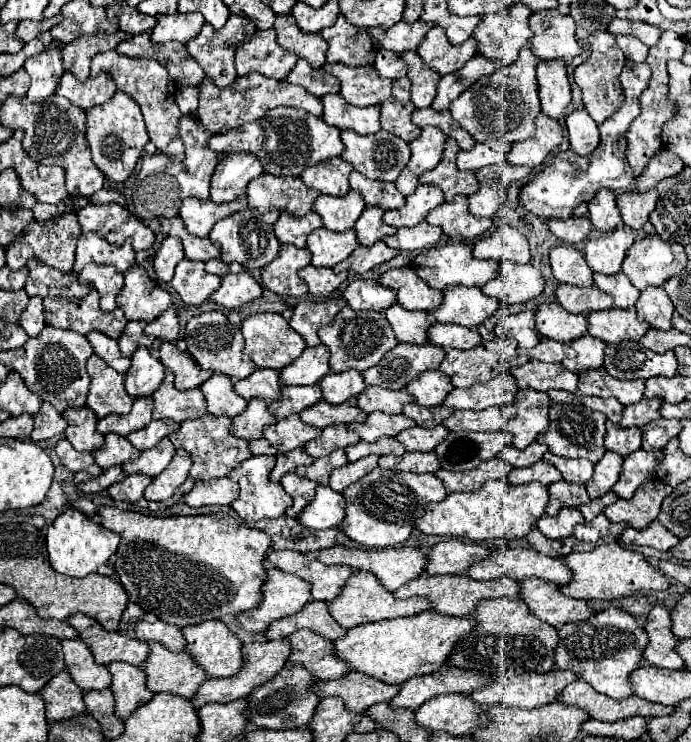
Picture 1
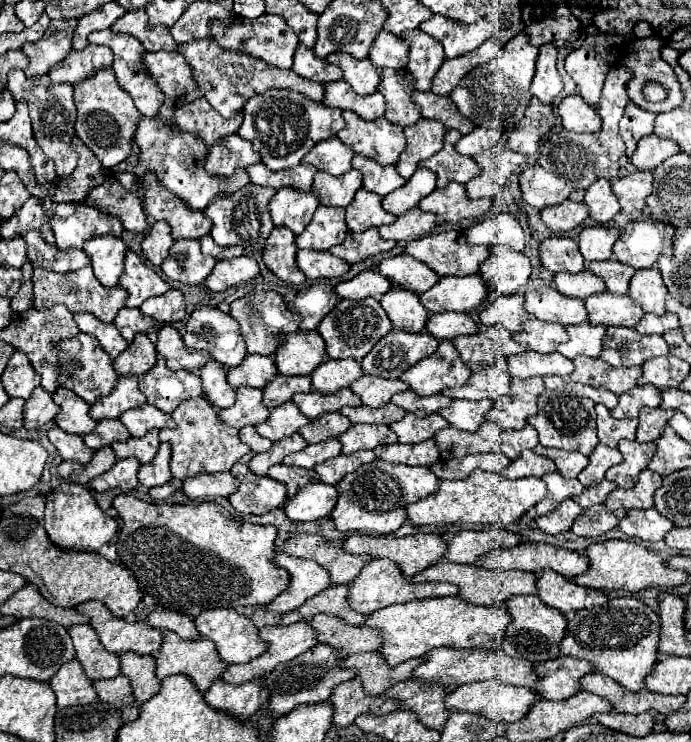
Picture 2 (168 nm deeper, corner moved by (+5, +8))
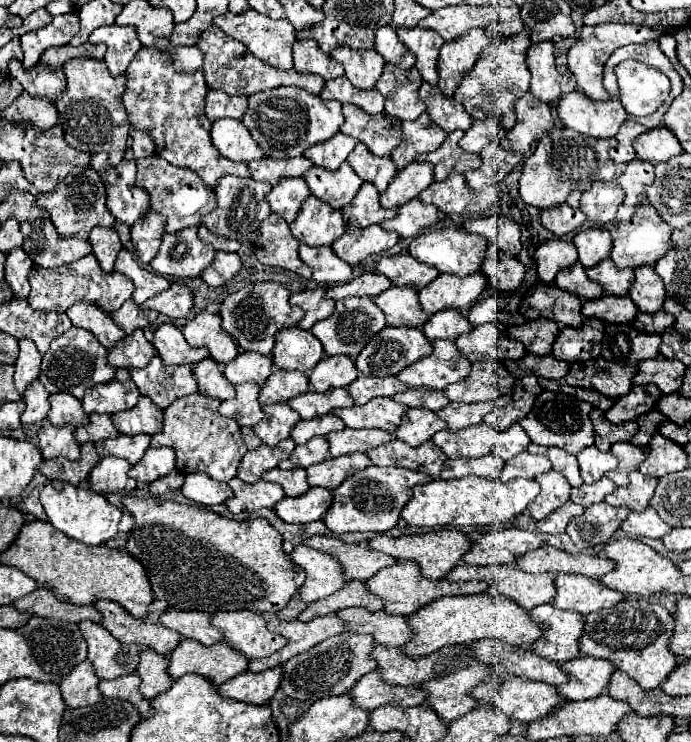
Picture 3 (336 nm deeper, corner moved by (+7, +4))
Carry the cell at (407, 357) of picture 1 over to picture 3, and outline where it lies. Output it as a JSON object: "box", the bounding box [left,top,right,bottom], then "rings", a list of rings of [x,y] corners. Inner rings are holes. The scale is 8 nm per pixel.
{"box":[355,326,433,376],"rings":[[[385,326],[375,338],[369,340],[369,344],[363,348],[363,352],[357,356],[355,366],[365,376],[397,376],[403,368],[413,364],[415,360],[421,360],[433,352],[433,344],[425,338],[423,330],[419,328],[393,328]]]}

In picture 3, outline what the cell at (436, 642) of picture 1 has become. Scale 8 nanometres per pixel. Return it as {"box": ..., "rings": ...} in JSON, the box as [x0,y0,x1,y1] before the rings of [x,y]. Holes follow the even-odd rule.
{"box":[403,594,541,658],"rings":[[[475,594],[475,596],[447,596],[439,598],[425,608],[413,612],[407,616],[407,624],[413,632],[411,640],[403,646],[403,652],[409,658],[421,658],[427,654],[433,654],[435,650],[443,646],[453,644],[467,644],[471,640],[483,640],[483,638],[497,638],[511,646],[527,646],[535,642],[541,634],[539,626],[531,622],[529,612],[517,606],[513,600],[507,600],[503,596],[493,594]]]}

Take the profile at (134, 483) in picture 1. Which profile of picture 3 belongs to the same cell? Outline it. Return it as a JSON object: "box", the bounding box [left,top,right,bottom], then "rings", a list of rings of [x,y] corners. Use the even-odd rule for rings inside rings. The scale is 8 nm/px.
{"box":[89,458,135,494],"rings":[[[103,458],[89,474],[89,484],[95,494],[109,492],[131,492],[135,488],[135,480],[127,476],[131,464],[121,458]]]}

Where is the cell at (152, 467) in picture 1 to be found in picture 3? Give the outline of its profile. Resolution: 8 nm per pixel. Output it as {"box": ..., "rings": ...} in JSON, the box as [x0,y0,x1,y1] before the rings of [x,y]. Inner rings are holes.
{"box":[95,434,151,464],"rings":[[[119,434],[117,438],[101,440],[99,444],[95,444],[95,450],[99,452],[101,458],[115,456],[115,458],[127,460],[129,464],[137,464],[143,458],[145,450],[149,448],[149,440],[151,440],[151,436],[147,436],[147,434],[137,434],[137,436]]]}

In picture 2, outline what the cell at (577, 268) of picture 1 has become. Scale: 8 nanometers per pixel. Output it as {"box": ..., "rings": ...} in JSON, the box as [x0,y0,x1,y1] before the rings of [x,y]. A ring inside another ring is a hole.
{"box":[539,236,585,274],"rings":[[[551,236],[543,240],[539,246],[539,258],[541,264],[553,274],[557,272],[577,274],[585,268],[585,260],[577,248],[577,242],[567,236]]]}

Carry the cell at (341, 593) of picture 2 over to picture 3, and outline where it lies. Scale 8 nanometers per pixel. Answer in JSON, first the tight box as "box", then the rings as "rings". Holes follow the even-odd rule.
{"box":[299,580,383,622],"rings":[[[351,580],[347,582],[339,592],[333,592],[331,596],[323,598],[323,600],[317,600],[313,604],[309,604],[301,614],[299,614],[299,622],[309,622],[317,616],[327,616],[327,614],[333,614],[337,612],[339,608],[349,608],[349,606],[357,606],[357,608],[365,608],[369,612],[377,612],[383,608],[383,602],[369,594],[365,590],[365,584],[359,582],[359,580]]]}

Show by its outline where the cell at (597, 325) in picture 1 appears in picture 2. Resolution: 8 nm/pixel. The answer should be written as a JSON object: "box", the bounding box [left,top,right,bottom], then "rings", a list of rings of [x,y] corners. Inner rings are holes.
{"box":[585,294,643,326],"rings":[[[595,294],[585,300],[587,306],[587,320],[591,324],[605,324],[605,326],[635,326],[643,310],[633,302],[629,294]]]}

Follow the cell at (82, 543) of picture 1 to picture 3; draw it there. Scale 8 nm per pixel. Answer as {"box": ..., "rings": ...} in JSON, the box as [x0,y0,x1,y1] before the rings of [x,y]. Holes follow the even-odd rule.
{"box":[41,480,121,544],"rings":[[[53,480],[47,482],[47,486],[41,490],[41,504],[47,512],[49,522],[61,530],[63,534],[67,534],[69,538],[75,538],[83,544],[105,544],[107,540],[117,536],[117,526],[121,520],[121,512],[109,504],[105,500],[105,496],[91,492],[89,482],[81,482],[79,486],[73,486],[69,482],[61,482],[61,480]]]}

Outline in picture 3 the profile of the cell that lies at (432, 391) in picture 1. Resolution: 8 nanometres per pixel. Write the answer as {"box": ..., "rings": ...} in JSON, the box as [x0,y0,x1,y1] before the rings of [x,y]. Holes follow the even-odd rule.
{"box":[397,340,471,390],"rings":[[[435,340],[433,348],[435,350],[433,350],[431,356],[425,356],[423,360],[413,362],[403,372],[399,372],[397,378],[401,382],[405,382],[409,388],[421,388],[421,386],[425,386],[425,388],[431,388],[431,390],[443,390],[447,384],[465,380],[469,376],[471,362],[457,350],[457,346],[455,346],[453,340]]]}

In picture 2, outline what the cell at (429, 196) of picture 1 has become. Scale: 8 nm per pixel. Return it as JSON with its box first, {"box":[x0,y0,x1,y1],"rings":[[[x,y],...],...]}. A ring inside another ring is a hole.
{"box":[383,168,435,216],"rings":[[[417,168],[403,188],[397,188],[395,192],[383,198],[383,208],[395,216],[401,216],[403,212],[411,210],[421,202],[421,198],[425,198],[435,188],[435,176],[435,172]]]}

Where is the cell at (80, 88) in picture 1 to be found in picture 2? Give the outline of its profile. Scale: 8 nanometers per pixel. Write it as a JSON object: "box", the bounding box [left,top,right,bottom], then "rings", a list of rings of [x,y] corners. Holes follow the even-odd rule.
{"box":[49,44,113,84],"rings":[[[89,44],[81,52],[71,50],[69,56],[57,68],[49,70],[49,78],[53,82],[75,84],[77,80],[83,80],[85,76],[101,70],[103,66],[111,66],[111,62],[113,62],[113,56],[109,52],[109,46]]]}

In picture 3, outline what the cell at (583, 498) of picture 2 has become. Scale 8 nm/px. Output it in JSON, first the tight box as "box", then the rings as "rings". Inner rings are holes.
{"box":[571,476,617,508],"rings":[[[603,476],[601,480],[597,480],[595,484],[583,484],[579,488],[571,488],[571,500],[583,508],[589,508],[595,502],[601,502],[607,494],[611,494],[617,486]]]}

